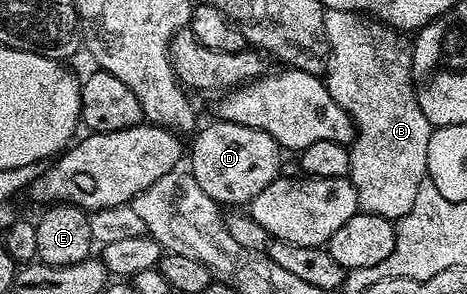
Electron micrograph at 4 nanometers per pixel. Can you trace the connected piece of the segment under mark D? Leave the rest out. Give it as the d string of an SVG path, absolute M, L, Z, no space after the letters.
M224 120L216 121L210 126L202 125L192 135L193 151L190 154L188 151L187 166L199 188L203 188L211 200L225 208L244 207L282 173L283 148L259 128L247 128L247 124Z

